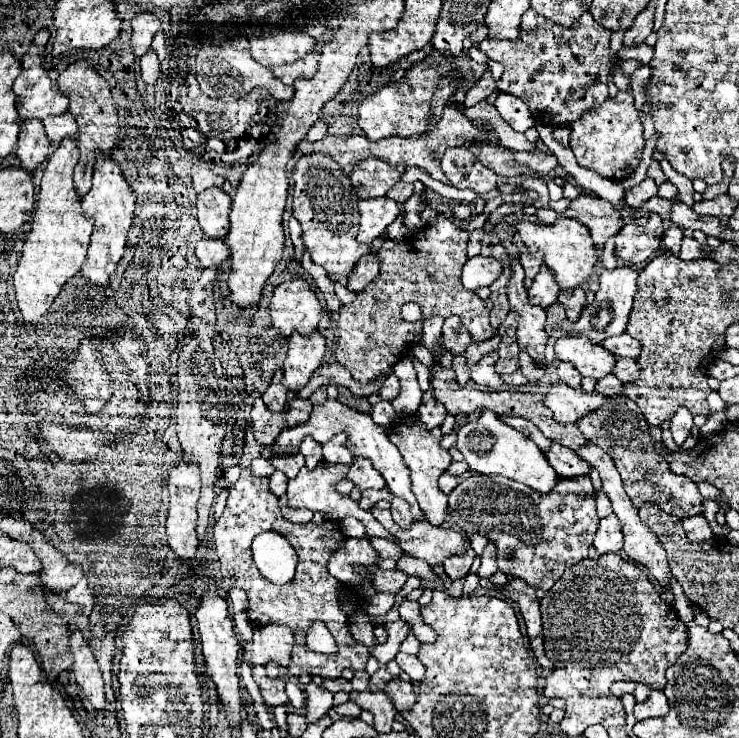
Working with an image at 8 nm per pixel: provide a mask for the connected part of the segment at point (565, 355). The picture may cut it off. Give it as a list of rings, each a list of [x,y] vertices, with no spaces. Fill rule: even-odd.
[[[564,336],[556,342],[556,358],[572,362],[582,376],[604,378],[612,374],[616,356],[586,336]]]

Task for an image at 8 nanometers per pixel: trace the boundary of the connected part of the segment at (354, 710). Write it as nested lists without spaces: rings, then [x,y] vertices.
[[[348,700],[348,702],[344,702],[344,704],[340,704],[340,706],[334,706],[334,712],[338,714],[338,716],[360,716],[360,708],[352,702],[352,700]]]

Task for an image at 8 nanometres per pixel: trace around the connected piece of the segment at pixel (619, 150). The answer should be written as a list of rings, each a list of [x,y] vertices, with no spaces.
[[[618,90],[614,98],[604,100],[596,108],[590,108],[590,112],[584,112],[582,118],[570,126],[570,148],[578,164],[610,180],[628,178],[642,160],[644,128],[640,116],[640,110],[634,106],[632,90]]]

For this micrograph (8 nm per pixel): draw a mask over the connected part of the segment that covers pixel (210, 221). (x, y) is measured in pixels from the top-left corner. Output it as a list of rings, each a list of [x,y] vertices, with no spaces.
[[[210,188],[198,194],[198,202],[196,202],[198,222],[208,238],[226,236],[226,232],[230,230],[230,222],[228,222],[230,206],[232,206],[232,198],[220,188]]]

